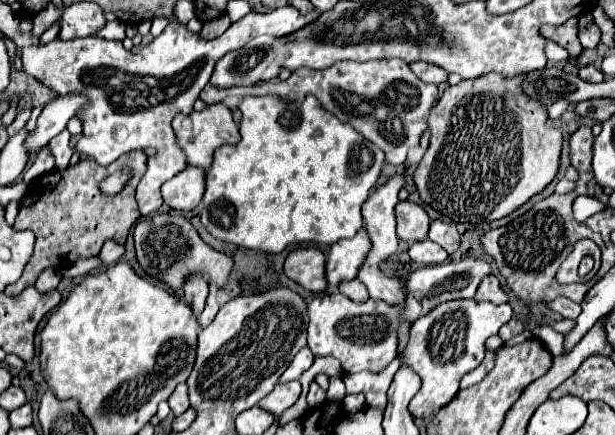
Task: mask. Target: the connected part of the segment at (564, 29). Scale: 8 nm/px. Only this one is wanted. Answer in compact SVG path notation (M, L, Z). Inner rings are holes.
M570 18L570 20L566 20L560 26L550 26L550 28L544 28L544 30L548 30L548 32L544 32L544 36L554 40L556 44L564 46L570 52L570 56L578 56L582 52L582 46L578 42L576 18Z

